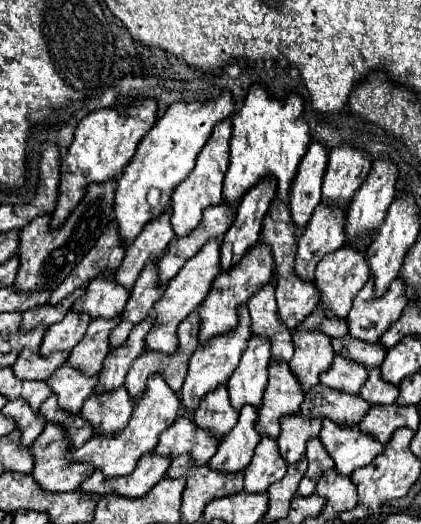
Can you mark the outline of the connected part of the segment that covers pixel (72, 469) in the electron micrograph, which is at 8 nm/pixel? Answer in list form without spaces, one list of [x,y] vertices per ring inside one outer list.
[[[46,424],[44,432],[36,438],[36,442],[30,446],[34,456],[34,472],[32,476],[46,492],[72,492],[78,490],[78,486],[94,472],[92,464],[68,464],[68,436],[64,436],[64,430],[58,424]]]

